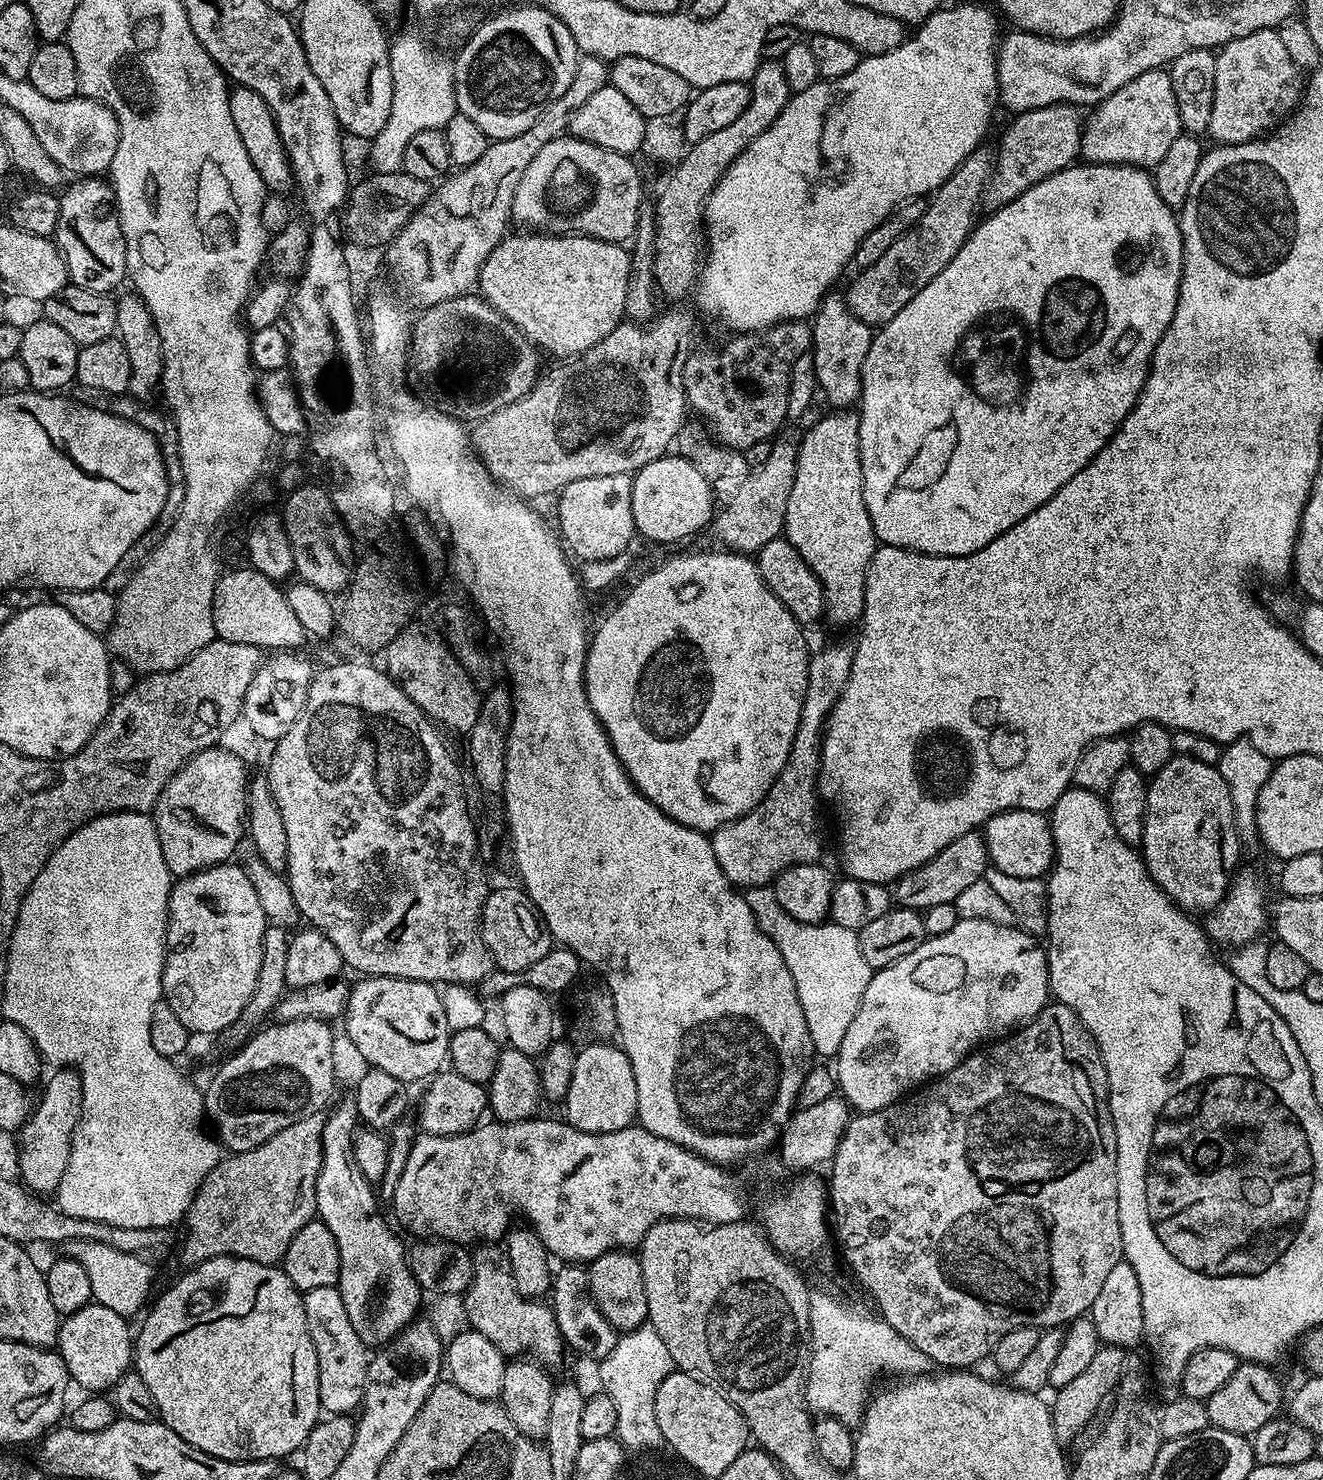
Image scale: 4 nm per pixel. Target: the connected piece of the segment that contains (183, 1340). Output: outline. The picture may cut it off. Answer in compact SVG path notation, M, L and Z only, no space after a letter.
M215 1256L189 1267L185 1272L188 1273L181 1280L174 1281L172 1288L166 1289L157 1298L152 1309L147 1309L148 1317L140 1332L138 1328L134 1336L134 1371L140 1375L142 1382L146 1382L150 1395L154 1398L160 1423L174 1430L174 1434L178 1434L182 1442L190 1442L190 1446L223 1460L279 1461L280 1456L288 1456L291 1452L299 1453L310 1430L322 1416L318 1398L318 1354L306 1326L304 1297L300 1289L294 1286L294 1282L290 1282L283 1267L254 1262L241 1256Z

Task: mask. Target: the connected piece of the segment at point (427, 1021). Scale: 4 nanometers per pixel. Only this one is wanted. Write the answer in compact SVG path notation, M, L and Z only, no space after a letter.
M364 976L357 980L360 981L356 985L353 983L348 993L348 1006L344 1009L342 1023L349 1042L356 1047L365 1065L386 1070L386 1074L394 1074L394 1078L405 1082L424 1082L441 1071L448 1060L450 1031L437 985L397 976Z

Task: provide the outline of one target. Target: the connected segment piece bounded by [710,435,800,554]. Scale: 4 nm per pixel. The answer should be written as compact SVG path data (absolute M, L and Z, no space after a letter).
M781 435L772 440L772 449L766 462L755 465L751 469L746 482L723 505L724 508L715 513L710 525L713 532L721 540L725 549L745 554L755 554L766 542L781 539L786 518L786 502L790 502L790 486L794 486L796 459L799 443L790 437Z

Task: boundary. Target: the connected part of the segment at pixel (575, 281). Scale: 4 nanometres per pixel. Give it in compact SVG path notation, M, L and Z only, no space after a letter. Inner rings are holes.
M536 230L516 231L520 232L514 233L515 231L513 231L511 234L505 235L504 239L500 241L500 244L494 246L490 258L486 258L478 281L479 295L488 300L490 306L494 306L494 310L501 312L510 322L514 322L516 329L523 332L529 340L533 341L535 347L541 353L549 352L552 356L560 356L556 358L579 357L581 352L593 348L602 338L606 338L606 334L610 334L610 330L614 330L625 319L626 290L628 289L628 279L630 278L630 270L632 269L632 258L629 249L624 244L615 244L609 240L599 240L593 236L582 236L579 234L541 234Z

